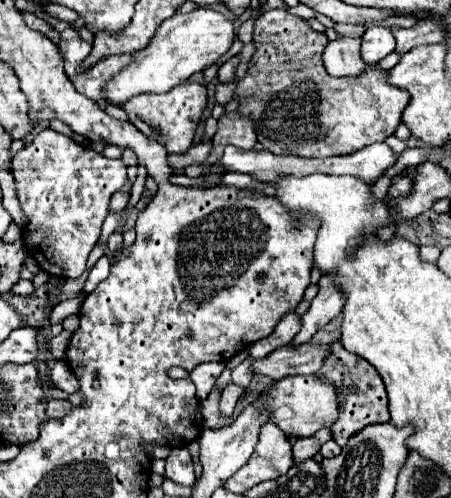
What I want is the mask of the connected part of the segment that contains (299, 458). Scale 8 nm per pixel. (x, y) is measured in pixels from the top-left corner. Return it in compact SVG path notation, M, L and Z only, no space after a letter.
M324 428L320 432L316 432L314 436L310 438L298 438L292 446L292 458L294 458L294 464L300 464L304 460L310 460L314 458L318 452L320 452L320 446L324 442L328 442L332 436L330 436L330 430Z

